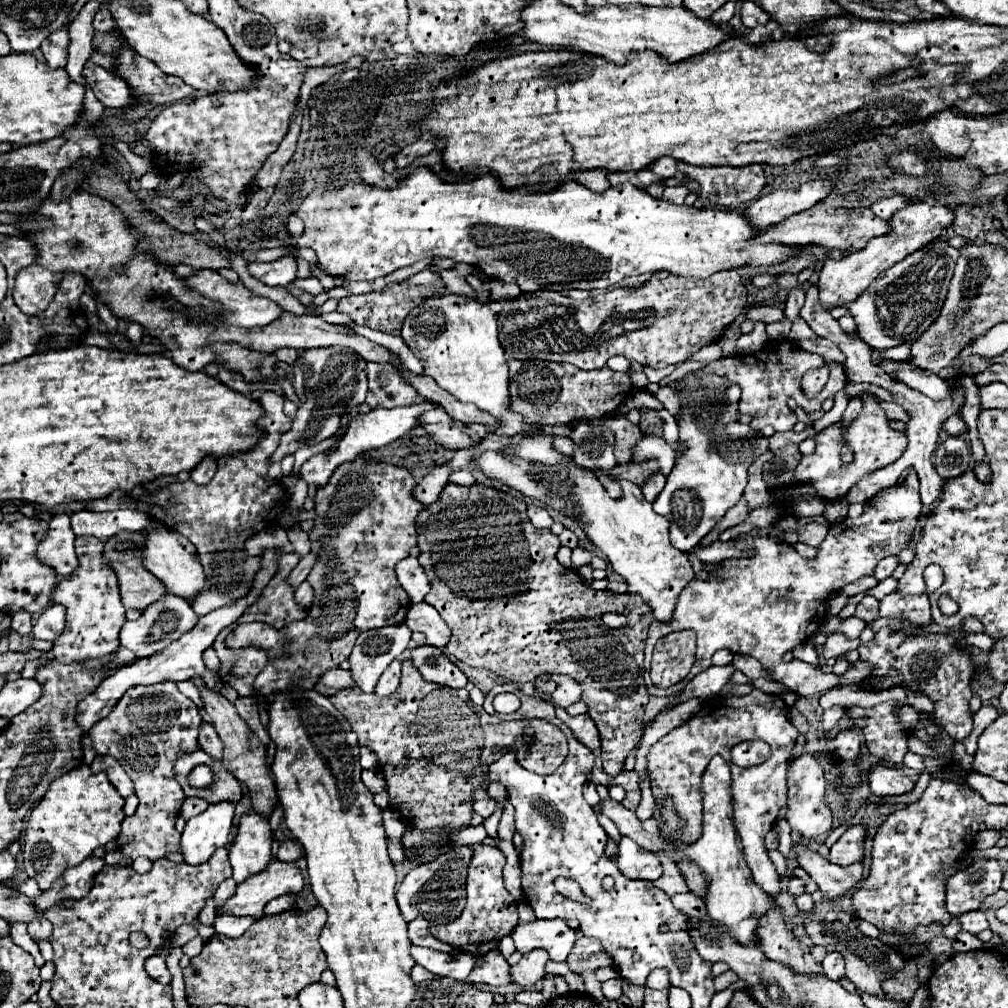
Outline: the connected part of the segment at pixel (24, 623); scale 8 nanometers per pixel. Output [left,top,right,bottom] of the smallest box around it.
[11,611,31,635]

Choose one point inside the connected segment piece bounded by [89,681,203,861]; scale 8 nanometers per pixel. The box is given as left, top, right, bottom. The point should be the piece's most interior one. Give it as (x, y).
(166, 726)

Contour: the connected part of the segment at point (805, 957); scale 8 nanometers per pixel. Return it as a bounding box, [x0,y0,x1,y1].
[759,911,823,973]

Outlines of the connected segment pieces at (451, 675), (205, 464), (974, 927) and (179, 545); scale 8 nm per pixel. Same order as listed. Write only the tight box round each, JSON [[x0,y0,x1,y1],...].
[[411,645,469,689],[191,457,217,485],[961,911,989,935],[143,527,207,601]]

